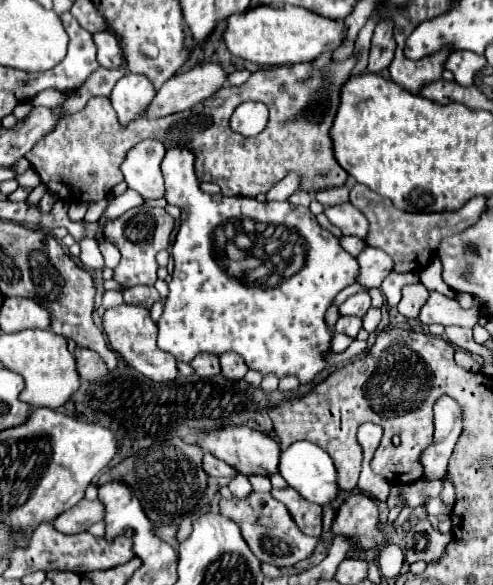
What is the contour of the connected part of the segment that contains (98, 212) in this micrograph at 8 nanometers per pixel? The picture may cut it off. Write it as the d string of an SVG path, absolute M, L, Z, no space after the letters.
M110 194L107 198L101 201L89 204L89 207L84 217L84 219L86 219L85 221L88 223L97 222L98 219L101 217L102 213L104 212L104 210L107 208L108 202L112 198L113 195Z

